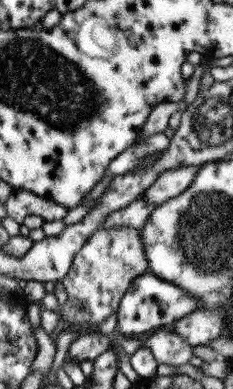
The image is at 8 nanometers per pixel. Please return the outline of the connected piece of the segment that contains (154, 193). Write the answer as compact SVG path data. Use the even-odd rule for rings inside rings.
M196 164L195 166L180 166L173 170L166 170L158 176L151 188L142 193L142 196L145 196L145 201L149 201L153 205L164 204L165 200L179 196L187 188L200 166L201 164Z

